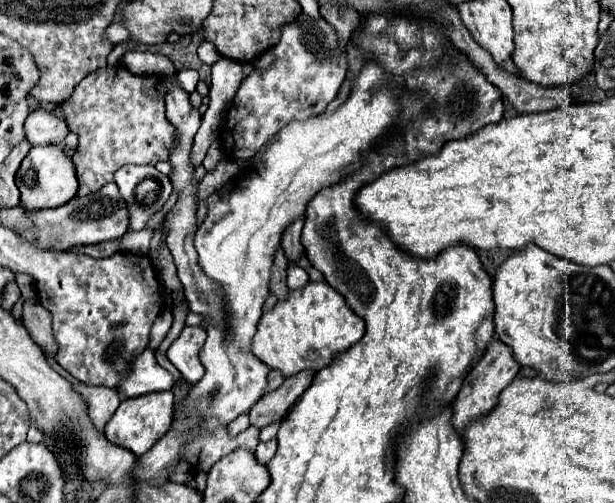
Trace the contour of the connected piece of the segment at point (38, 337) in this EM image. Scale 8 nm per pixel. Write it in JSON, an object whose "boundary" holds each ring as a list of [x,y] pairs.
{"boundary":[[[25,301],[23,303],[23,325],[33,337],[33,341],[51,357],[57,353],[57,343],[51,335],[51,313],[41,307],[39,301]]]}

